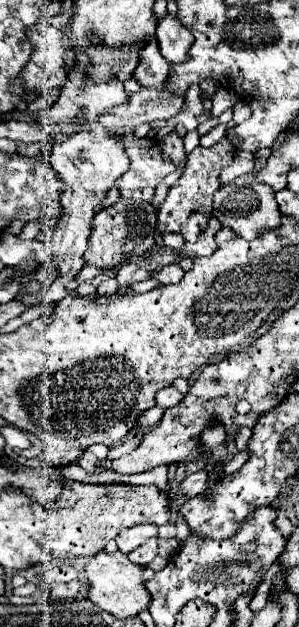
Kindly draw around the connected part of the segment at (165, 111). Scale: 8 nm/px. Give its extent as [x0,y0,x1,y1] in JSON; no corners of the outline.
[100,87,184,129]

